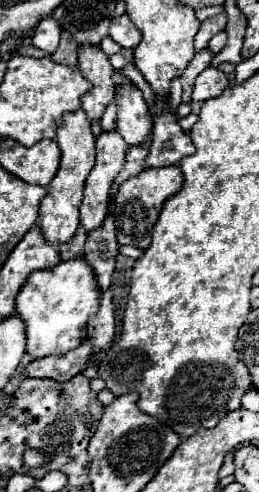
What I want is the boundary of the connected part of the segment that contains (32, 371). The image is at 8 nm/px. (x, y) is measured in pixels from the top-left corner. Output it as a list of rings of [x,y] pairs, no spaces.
[[[87,339],[87,341],[81,341],[77,349],[71,349],[69,353],[63,353],[61,357],[53,355],[53,357],[35,359],[27,367],[27,375],[65,383],[73,379],[75,375],[79,375],[81,369],[85,369],[91,355],[93,355],[93,345],[89,345],[89,339]]]

